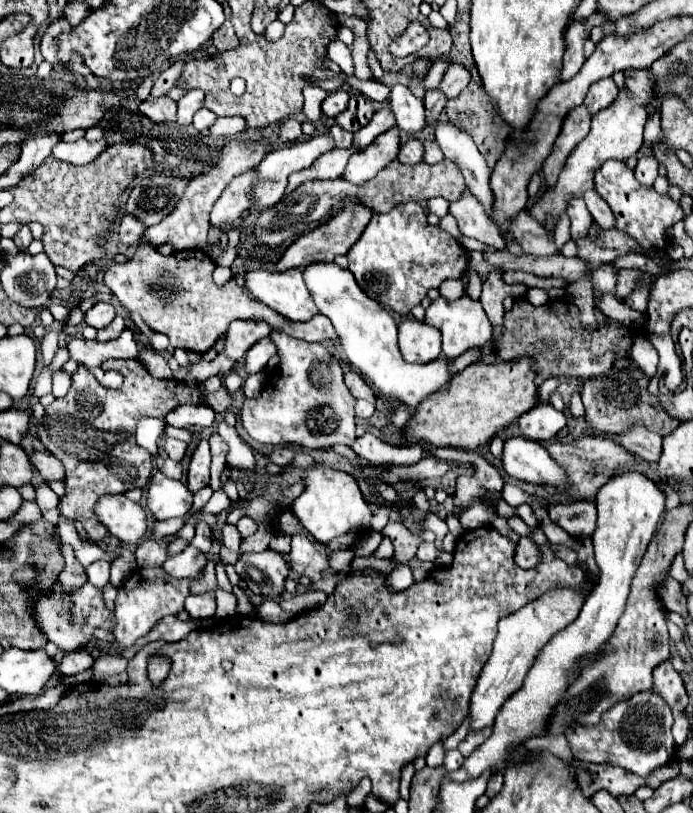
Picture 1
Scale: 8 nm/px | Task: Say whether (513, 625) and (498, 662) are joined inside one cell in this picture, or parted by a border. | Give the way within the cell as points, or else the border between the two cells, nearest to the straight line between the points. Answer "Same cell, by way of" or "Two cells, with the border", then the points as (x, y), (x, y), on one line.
Same cell, by way of (507, 644)

